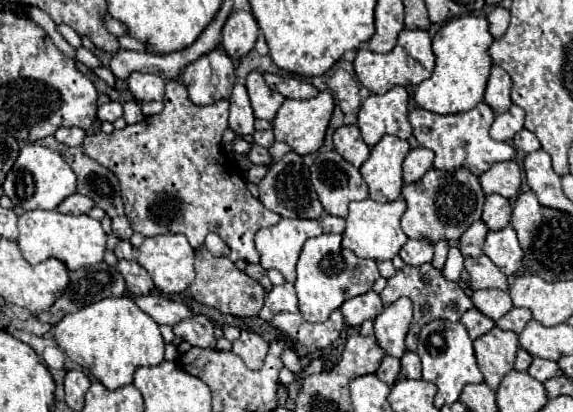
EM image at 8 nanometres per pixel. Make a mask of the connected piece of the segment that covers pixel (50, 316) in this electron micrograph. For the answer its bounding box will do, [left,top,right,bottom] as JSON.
[38,261,126,325]

